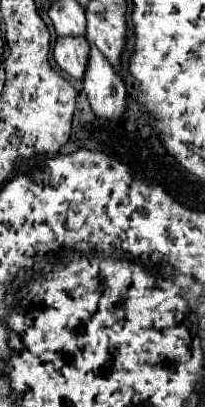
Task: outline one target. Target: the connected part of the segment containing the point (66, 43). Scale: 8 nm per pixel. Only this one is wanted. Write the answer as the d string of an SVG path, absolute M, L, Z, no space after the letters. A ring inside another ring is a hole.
M57 36L57 42L53 46L53 58L59 68L65 70L69 76L75 76L77 80L83 78L83 72L87 68L87 56L89 42L85 36Z

